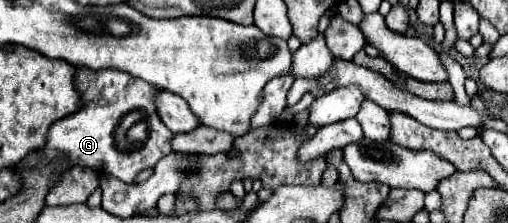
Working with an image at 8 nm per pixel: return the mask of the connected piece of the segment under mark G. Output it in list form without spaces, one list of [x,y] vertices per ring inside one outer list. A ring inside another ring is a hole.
[[[86,67],[76,71],[76,89],[78,93],[92,93],[92,99],[84,103],[84,107],[60,121],[54,121],[48,135],[46,135],[46,145],[42,147],[44,159],[66,159],[68,169],[78,165],[78,167],[88,167],[98,173],[108,173],[118,177],[124,183],[134,183],[136,175],[148,167],[154,167],[162,157],[170,153],[170,139],[172,131],[162,125],[158,119],[156,107],[154,107],[154,93],[158,91],[156,87],[146,85],[142,79],[132,77],[124,71],[118,69],[104,69],[104,71],[90,71]],[[130,111],[146,111],[146,121],[148,121],[148,139],[142,143],[140,149],[136,151],[120,151],[114,141],[114,131],[120,123],[120,119],[130,113]]]

